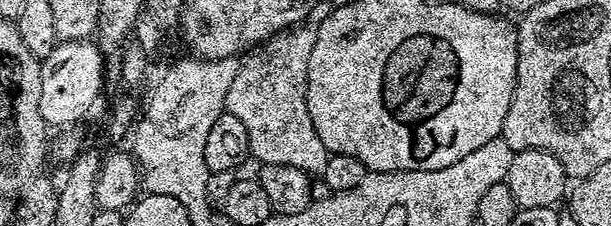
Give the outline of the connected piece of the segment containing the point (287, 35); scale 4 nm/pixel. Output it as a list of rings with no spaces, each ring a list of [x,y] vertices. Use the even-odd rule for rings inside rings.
[[[292,27],[276,33],[274,37],[270,37],[268,41],[242,58],[237,75],[233,75],[233,83],[229,86],[226,112],[237,115],[245,131],[249,131],[251,157],[259,160],[260,166],[284,165],[297,167],[309,175],[322,175],[329,154],[325,143],[317,139],[317,131],[313,131],[313,119],[309,119],[307,80],[309,79],[309,55],[313,55],[315,29],[307,28]]]

